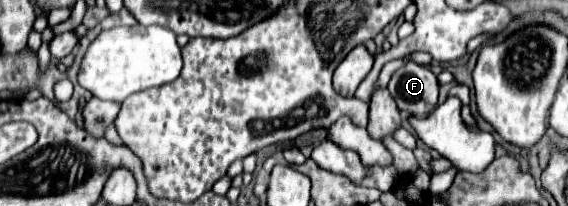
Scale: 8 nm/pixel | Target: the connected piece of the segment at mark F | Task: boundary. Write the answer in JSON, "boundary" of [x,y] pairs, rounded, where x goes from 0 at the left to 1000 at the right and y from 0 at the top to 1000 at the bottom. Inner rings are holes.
{"boundary":[[[722,296],[708,335],[694,345],[683,442],[708,539],[722,539],[725,558],[750,558],[768,519],[771,383],[750,316]]]}

